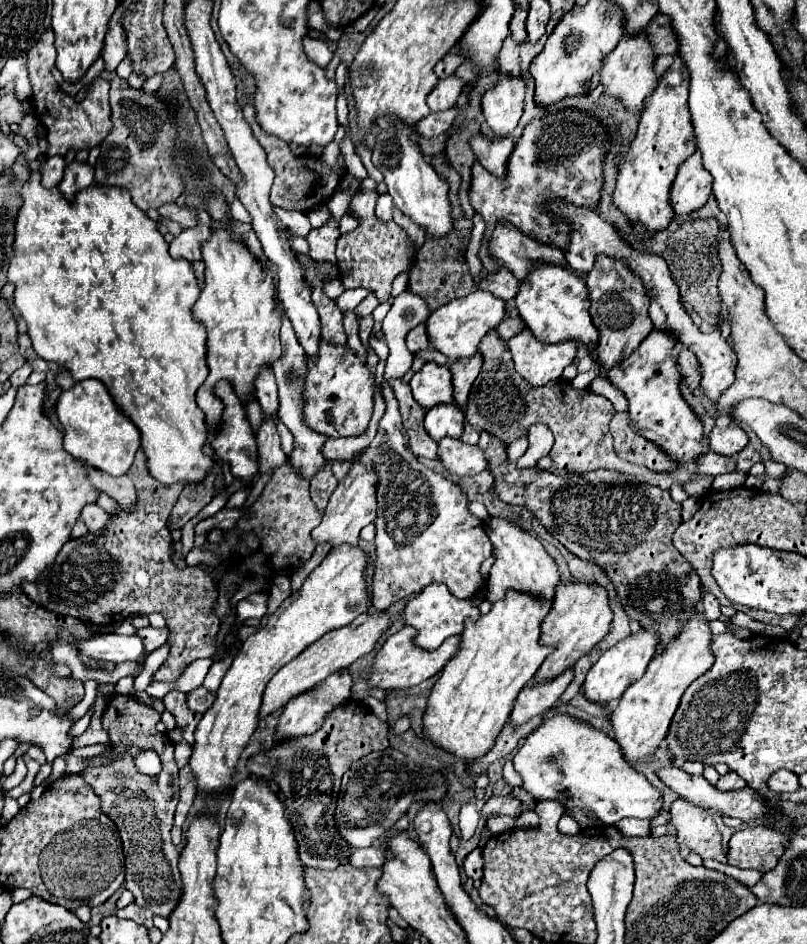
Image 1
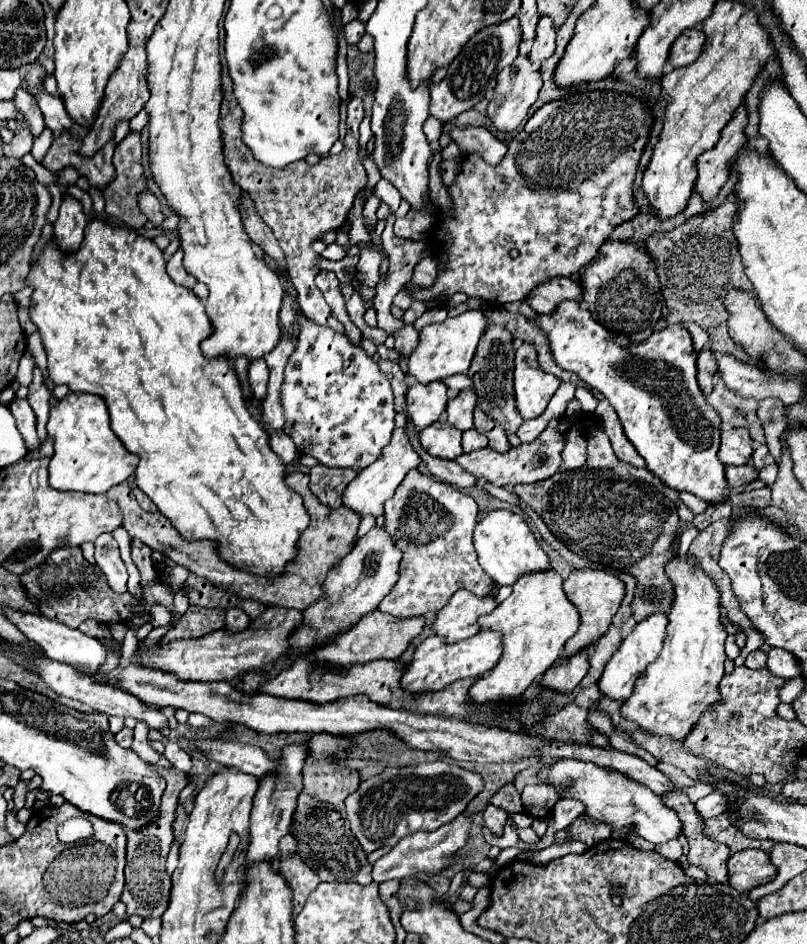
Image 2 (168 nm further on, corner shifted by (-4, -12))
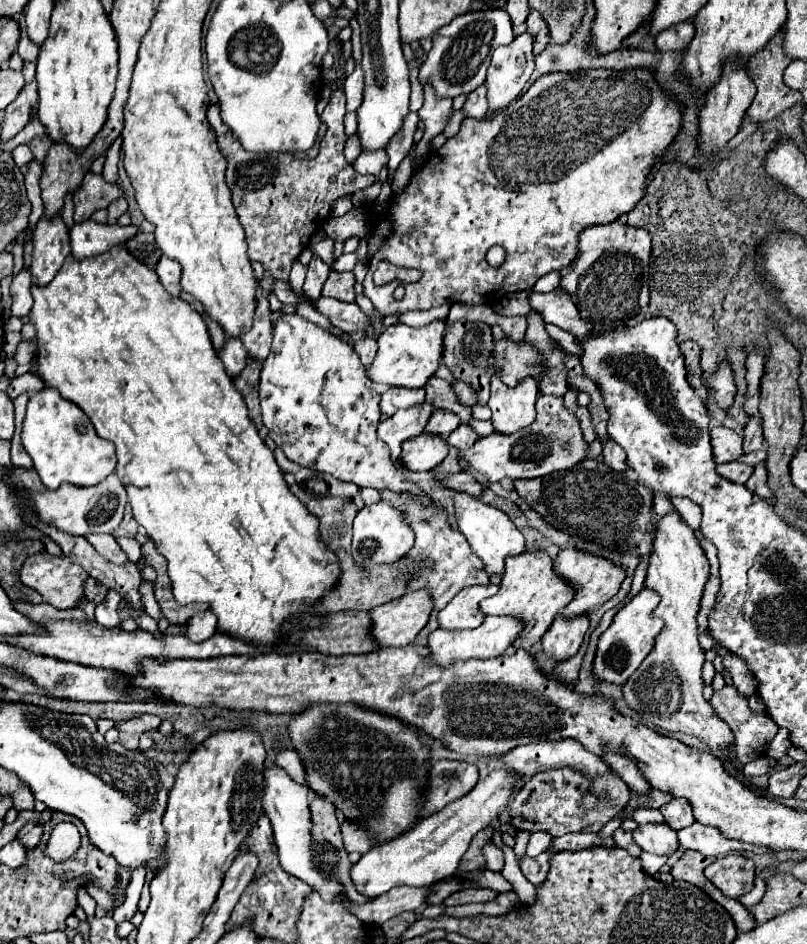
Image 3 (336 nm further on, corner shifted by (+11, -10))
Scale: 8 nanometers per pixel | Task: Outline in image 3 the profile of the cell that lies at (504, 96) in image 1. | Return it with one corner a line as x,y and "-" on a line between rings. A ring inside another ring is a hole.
524,32
508,46
496,48
486,76
490,112
500,112
510,106
522,94
532,70
534,54
530,34

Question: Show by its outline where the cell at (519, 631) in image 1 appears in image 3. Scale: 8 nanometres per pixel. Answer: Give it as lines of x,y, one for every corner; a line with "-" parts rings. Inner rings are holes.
524,552
520,556
506,558
506,570
500,590
492,598
480,602
480,610
486,616
514,616
522,620
524,628
514,638
512,646
530,650
532,644
538,644
538,640
542,640
544,632
552,626
558,612
562,612
562,608
566,608
570,600
572,592
568,590
568,586
564,586
564,582
560,582
560,578
554,576
552,560
544,552

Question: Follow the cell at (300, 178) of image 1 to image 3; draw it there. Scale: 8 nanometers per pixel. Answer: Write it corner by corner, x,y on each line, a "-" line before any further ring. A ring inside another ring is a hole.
338,90
332,94
326,110
322,112
322,122
328,124
328,132
322,138
318,156
314,160
298,160
292,154
244,152
240,142
232,138
232,132
220,120
218,104
208,108
208,122
212,124
218,148
228,162
226,182
232,190
232,202
246,232
248,258
252,262
262,262
264,268
272,270
274,278
286,284
290,282
290,268
294,260
298,260
310,238
324,230
334,200
372,186
376,180
374,176
358,174
344,158
344,114
346,96
344,90

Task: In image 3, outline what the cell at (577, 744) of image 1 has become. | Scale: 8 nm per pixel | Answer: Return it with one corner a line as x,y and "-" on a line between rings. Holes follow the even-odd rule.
640,824
634,832
636,844
652,854
666,854
670,856
678,848
676,830
672,830
668,824

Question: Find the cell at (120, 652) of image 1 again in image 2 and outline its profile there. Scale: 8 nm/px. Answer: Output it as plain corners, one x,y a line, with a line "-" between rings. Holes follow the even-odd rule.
3,608
3,614
5,618
15,624
27,640
35,642
39,648
43,648
43,652
53,658
53,660
59,660
59,662
67,662
67,664
81,664
85,668
89,668
89,672
97,672
97,668
103,666
105,662
105,646
91,638
91,636
85,636
83,632
79,630
73,630
57,620
51,620
47,616
39,616
39,614
31,614
31,612
21,612
21,610
13,610
13,608

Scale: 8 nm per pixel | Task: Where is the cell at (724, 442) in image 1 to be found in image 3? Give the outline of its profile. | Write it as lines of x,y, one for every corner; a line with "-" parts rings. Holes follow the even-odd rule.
726,426
712,428
710,436
712,436
712,452
714,452
716,464
734,462
744,454
742,452
742,436
736,434
732,428
726,428

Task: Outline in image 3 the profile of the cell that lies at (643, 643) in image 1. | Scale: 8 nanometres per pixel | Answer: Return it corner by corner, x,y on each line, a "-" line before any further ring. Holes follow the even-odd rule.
644,588
638,596
634,596
616,616
614,622
610,624
610,628
600,636
598,642
598,652
596,652
596,660
594,660
594,676
602,682
608,684
618,684
622,686
632,672
642,664
642,660
648,656
648,652
652,650
652,642
654,636
658,634
660,626
664,622
660,622
660,618
654,618
652,612
656,610
660,602
660,596
648,588

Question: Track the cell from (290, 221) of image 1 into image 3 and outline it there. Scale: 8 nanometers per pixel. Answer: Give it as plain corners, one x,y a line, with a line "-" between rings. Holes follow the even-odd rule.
325,237
320,242
311,241
312,250
328,265
334,261
334,241

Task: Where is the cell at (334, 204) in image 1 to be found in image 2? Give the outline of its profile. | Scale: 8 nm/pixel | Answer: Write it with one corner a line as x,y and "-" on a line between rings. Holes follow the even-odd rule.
336,242
329,244
327,248
321,253
322,257
332,261
340,260
345,255
346,251
343,250
343,247
338,245

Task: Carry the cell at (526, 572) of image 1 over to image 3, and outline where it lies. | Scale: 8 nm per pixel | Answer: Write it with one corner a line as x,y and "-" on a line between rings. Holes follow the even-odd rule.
460,492
454,498
454,514
456,514
456,520
458,520
458,530
466,536
472,552
484,562
484,570
490,576
504,572
504,560
508,556
518,556
518,554
526,552
524,536
512,524
512,520
504,512
500,512
498,508
488,506
488,504

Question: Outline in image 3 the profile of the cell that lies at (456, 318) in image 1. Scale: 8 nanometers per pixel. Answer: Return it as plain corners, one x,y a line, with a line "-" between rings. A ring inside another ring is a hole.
434,320
428,326
414,328
406,324
392,324
388,326
378,338
378,354
366,374
374,382
390,384
390,386
408,386
408,388
422,388
426,382
436,374
442,354
444,354
444,336
448,330
446,320

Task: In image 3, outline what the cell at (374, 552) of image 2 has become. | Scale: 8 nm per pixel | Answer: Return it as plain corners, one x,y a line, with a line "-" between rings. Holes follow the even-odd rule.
378,502
372,506
364,506
354,520
354,536
352,536
352,558
356,564
374,566
374,564
392,564
400,560
414,544
414,536
410,526
404,522
404,516
386,502

